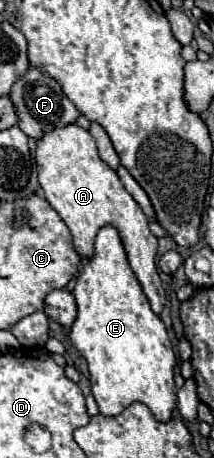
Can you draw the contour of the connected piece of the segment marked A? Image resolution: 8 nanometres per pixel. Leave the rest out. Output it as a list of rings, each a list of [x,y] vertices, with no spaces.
[[[70,123],[68,127],[56,127],[52,131],[44,131],[44,135],[36,141],[34,157],[36,157],[38,181],[44,191],[44,197],[68,225],[74,237],[74,247],[82,255],[82,259],[88,259],[92,255],[94,237],[104,227],[104,223],[118,227],[122,243],[126,247],[130,267],[136,273],[152,305],[152,311],[160,315],[166,295],[156,271],[158,239],[148,229],[146,215],[132,199],[132,195],[124,189],[118,173],[110,167],[104,167],[104,163],[100,163],[100,155],[96,155],[96,141],[92,139],[90,131],[82,129],[76,123]]]

